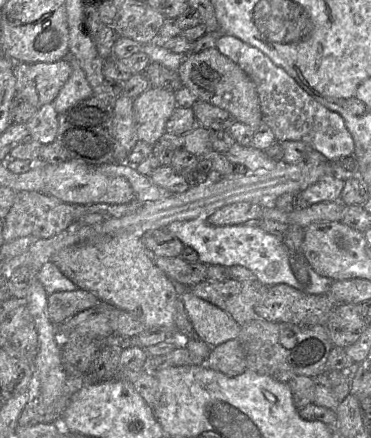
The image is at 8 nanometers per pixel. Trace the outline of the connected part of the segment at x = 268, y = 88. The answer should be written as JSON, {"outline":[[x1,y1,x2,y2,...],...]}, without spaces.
{"outline":[[220,34,216,47,238,64,254,82,259,97,262,122,272,130,277,142,304,142,312,150,320,152,329,162,347,161,345,159,354,156,354,141,340,114,315,100,263,52,237,37,226,34]]}

